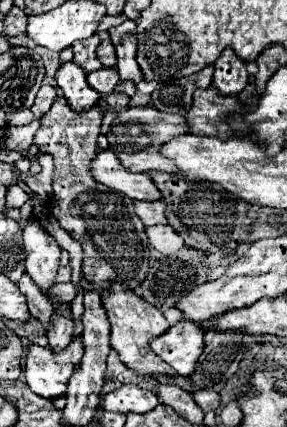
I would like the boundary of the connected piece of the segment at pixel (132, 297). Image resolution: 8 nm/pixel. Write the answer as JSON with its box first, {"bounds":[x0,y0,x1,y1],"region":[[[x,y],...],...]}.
{"bounds":[102,284,176,376],"region":[[[120,284],[110,286],[110,290],[102,292],[102,302],[110,320],[110,344],[118,352],[120,360],[140,376],[160,376],[160,374],[174,376],[176,372],[168,364],[164,364],[152,350],[148,350],[148,342],[154,336],[164,334],[168,330],[164,314],[144,298],[138,298],[134,290]]]}

